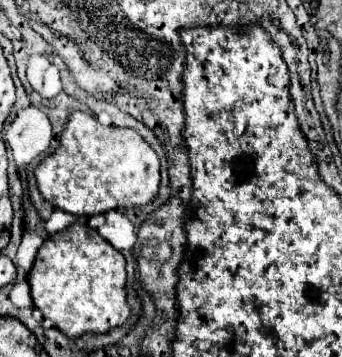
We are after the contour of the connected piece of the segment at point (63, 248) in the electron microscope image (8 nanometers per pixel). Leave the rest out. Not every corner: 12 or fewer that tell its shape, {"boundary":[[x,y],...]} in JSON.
{"boundary":[[86,221],[46,237],[28,283],[68,337],[130,317],[126,259]]}

